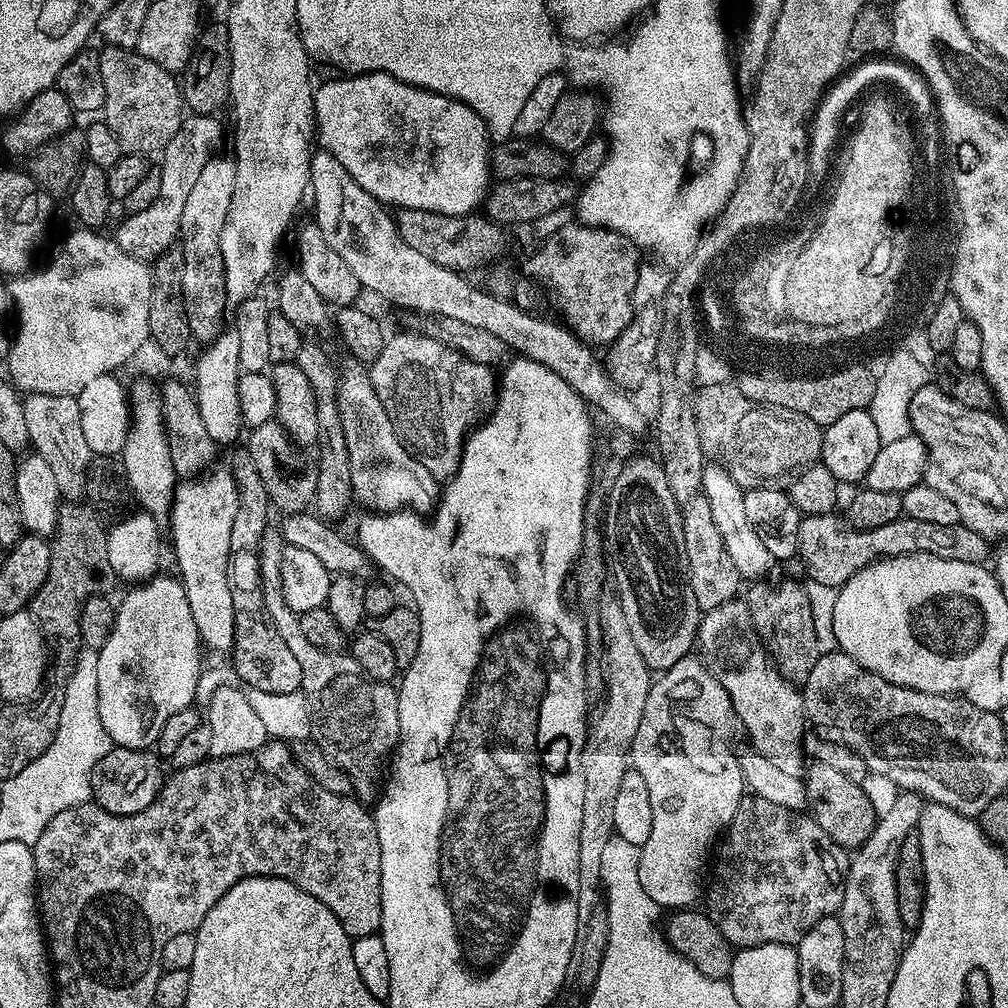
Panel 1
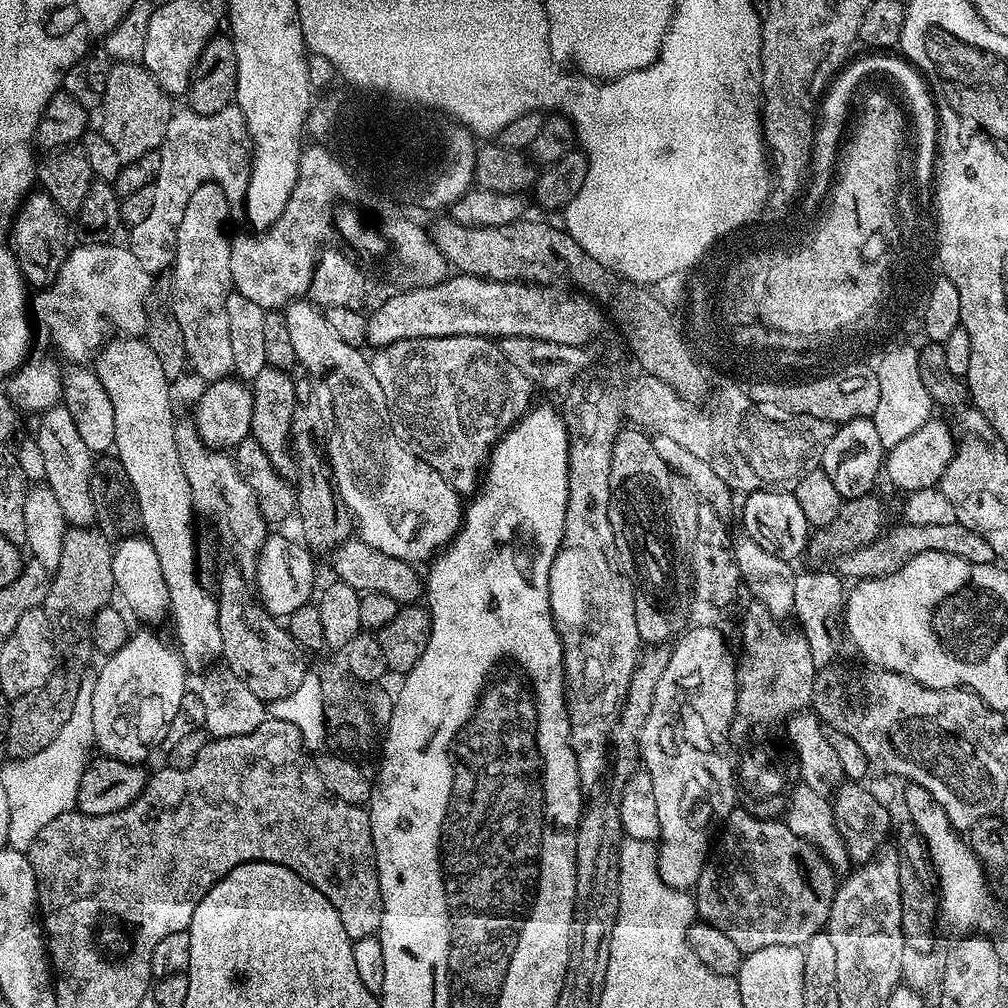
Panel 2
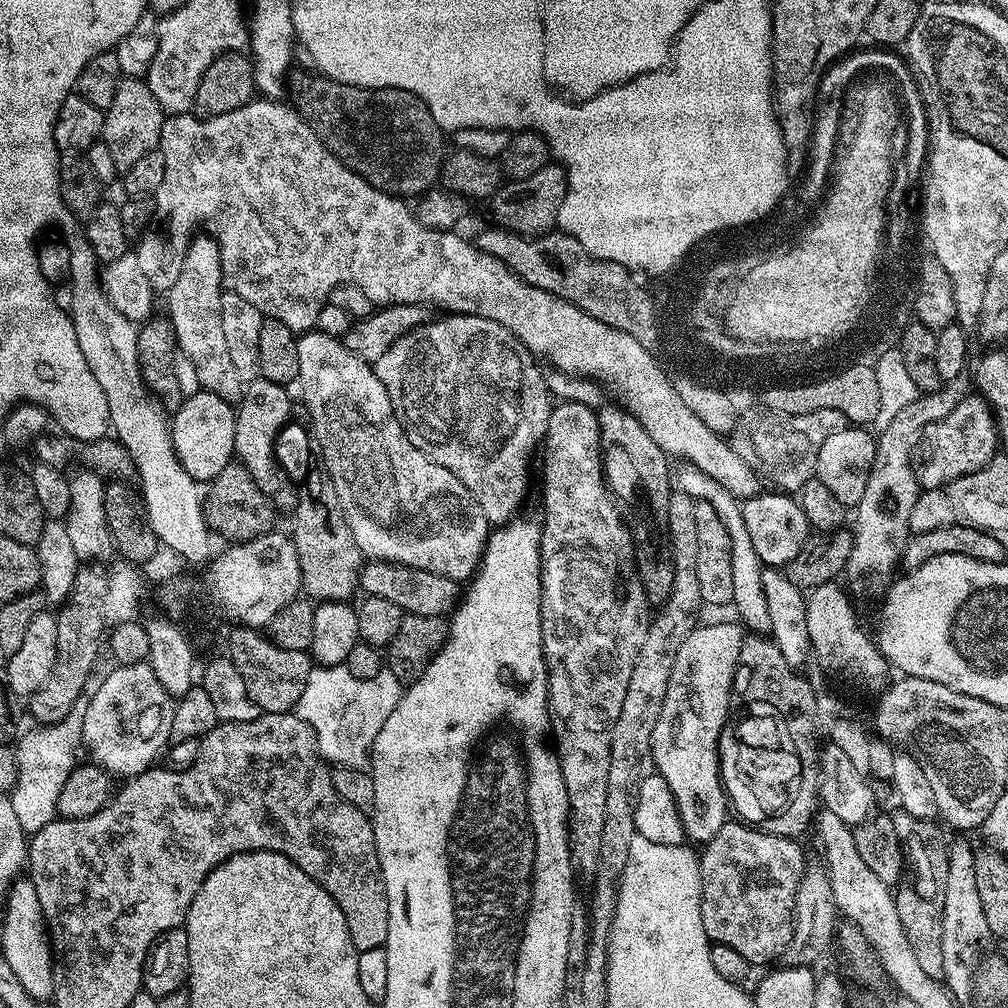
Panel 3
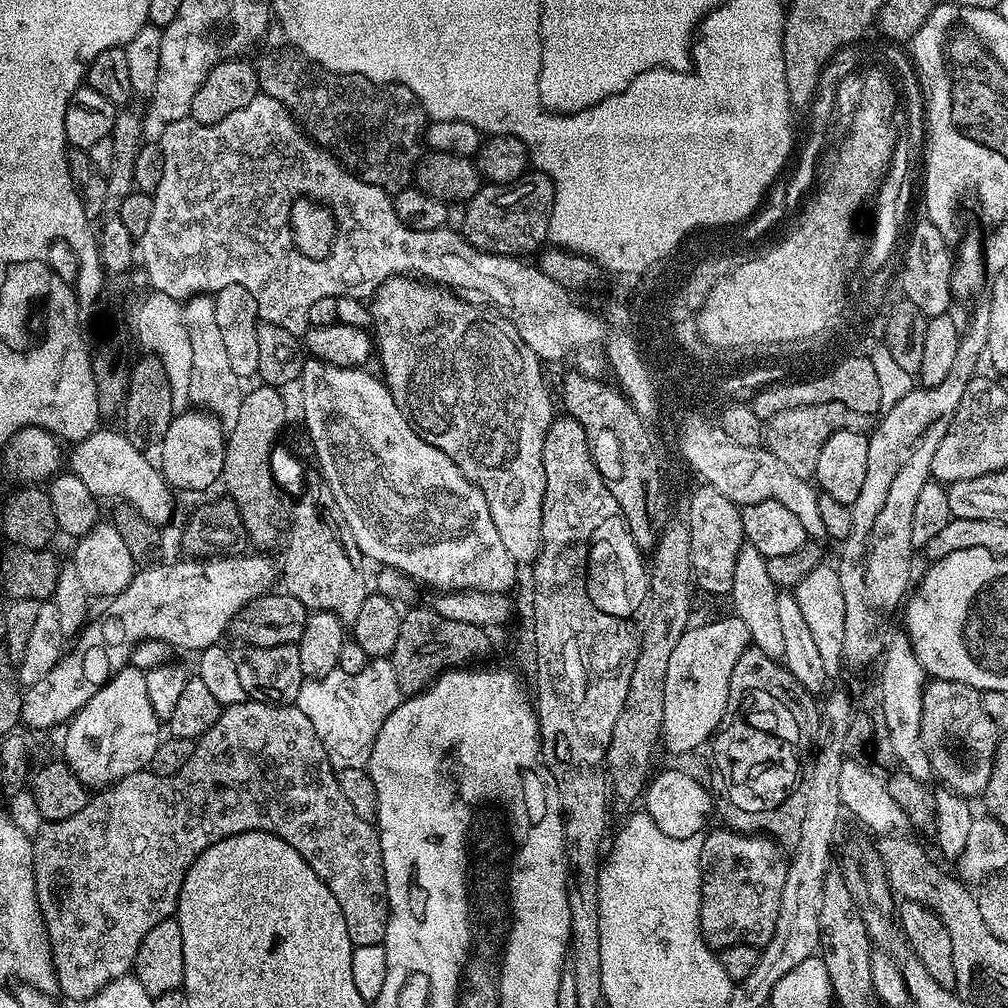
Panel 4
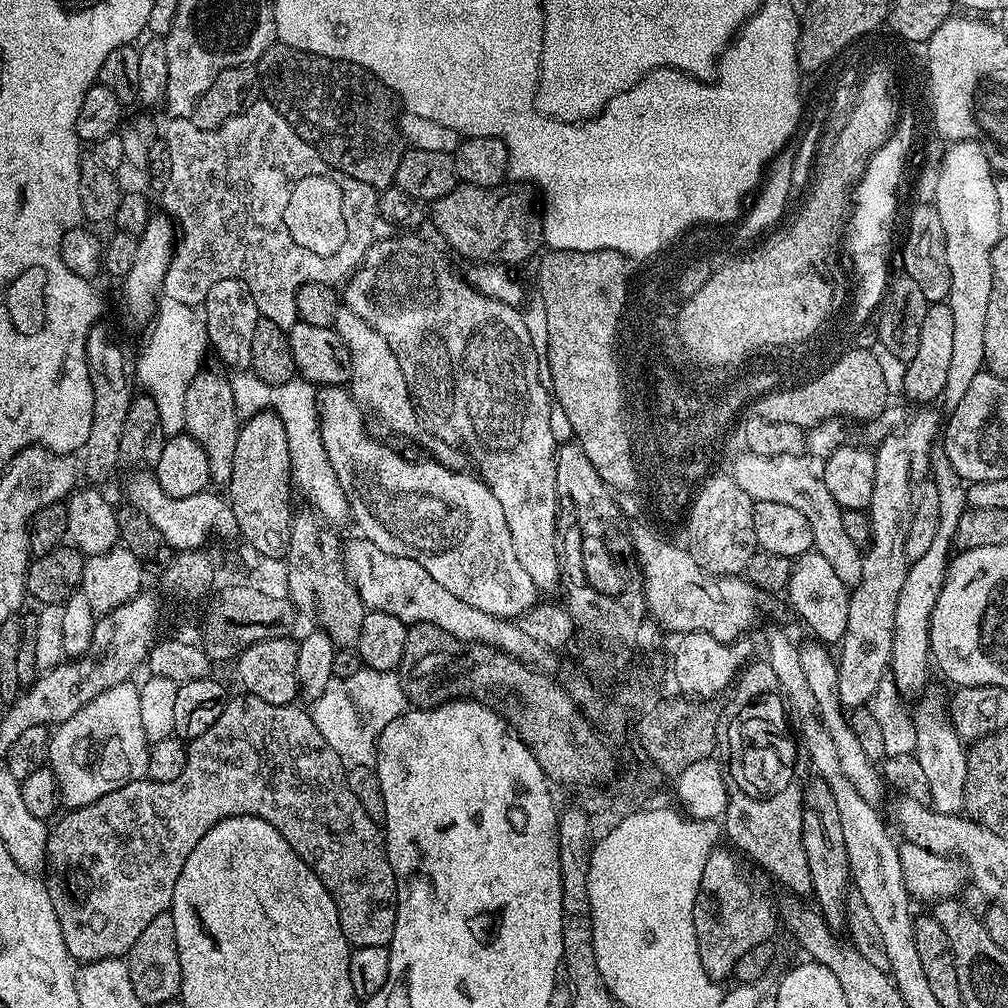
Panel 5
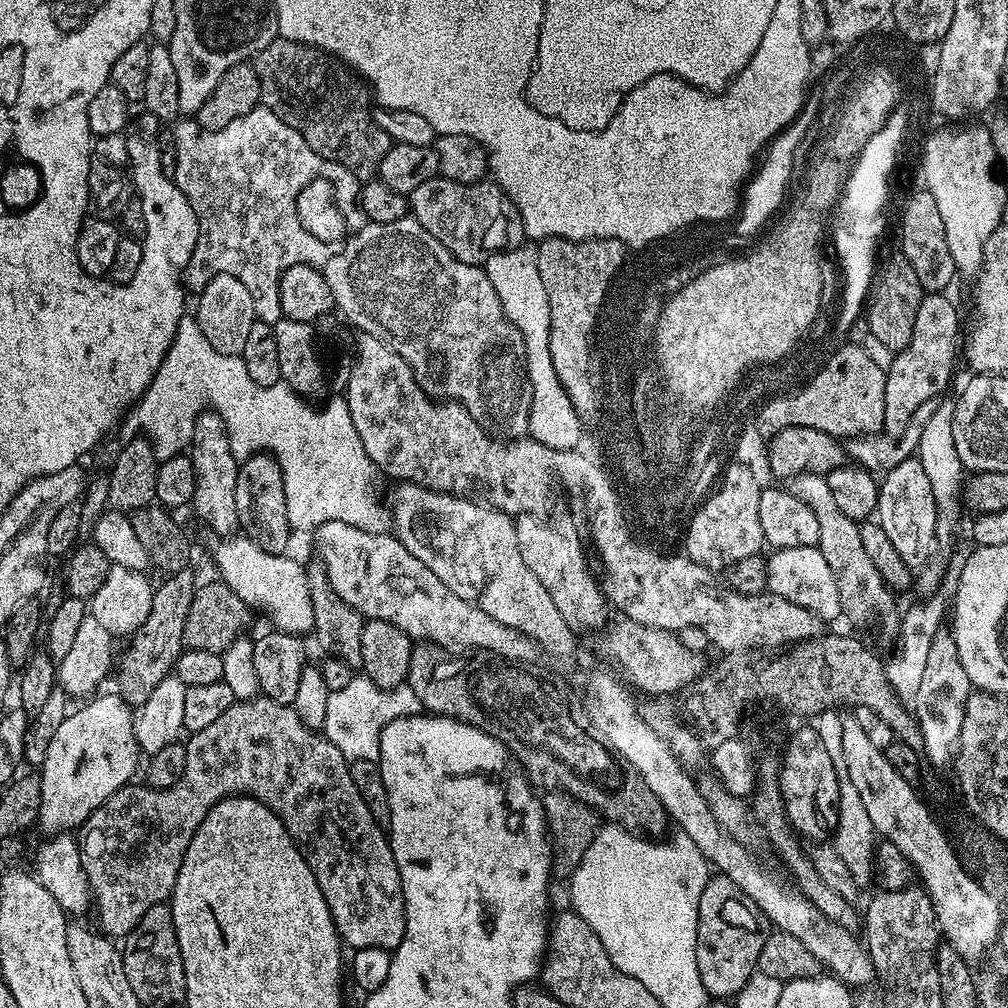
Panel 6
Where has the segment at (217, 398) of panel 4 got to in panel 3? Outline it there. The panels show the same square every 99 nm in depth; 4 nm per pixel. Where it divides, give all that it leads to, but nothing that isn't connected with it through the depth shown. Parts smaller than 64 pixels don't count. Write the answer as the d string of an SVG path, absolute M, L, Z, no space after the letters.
M207 234L193 235L182 258L178 282L174 282L174 286L167 289L166 315L172 322L179 351L194 366L194 374L198 374L201 389L218 394L223 400L235 401L241 395L242 382L234 370L222 331L220 294L223 283L224 275L216 241Z

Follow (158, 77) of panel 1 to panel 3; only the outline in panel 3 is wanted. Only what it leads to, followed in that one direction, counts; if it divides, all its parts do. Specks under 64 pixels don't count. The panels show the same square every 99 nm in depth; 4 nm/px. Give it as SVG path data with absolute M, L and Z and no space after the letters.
M124 76L118 90L114 92L114 102L104 112L104 130L102 142L110 146L110 154L114 157L117 173L123 174L138 162L138 158L157 151L162 126L166 114L162 106L158 106L158 98L154 98L147 79L139 76Z

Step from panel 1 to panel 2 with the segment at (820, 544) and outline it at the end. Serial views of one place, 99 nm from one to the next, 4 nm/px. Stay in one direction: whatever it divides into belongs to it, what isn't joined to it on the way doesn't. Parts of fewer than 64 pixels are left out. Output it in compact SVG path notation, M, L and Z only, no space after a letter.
M903 522L897 524L897 528L892 528L889 532L887 529L877 540L862 546L862 550L854 550L839 557L834 564L835 571L852 582L873 580L902 570L902 566L906 566L910 558L918 558L918 554L927 552L954 554L954 558L966 558L966 562L975 564L991 564L996 560L994 550L990 550L990 542L986 542L982 534L974 534L974 530L961 524L955 523L950 526L914 526Z

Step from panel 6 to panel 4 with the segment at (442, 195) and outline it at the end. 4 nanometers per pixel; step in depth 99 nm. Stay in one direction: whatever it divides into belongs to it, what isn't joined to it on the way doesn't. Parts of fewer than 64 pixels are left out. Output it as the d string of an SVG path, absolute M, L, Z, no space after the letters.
M533 171L515 184L485 183L478 194L474 194L474 198L463 205L462 235L483 252L493 252L499 256L527 257L527 252L535 253L549 243L548 231L555 193L554 182L545 172Z

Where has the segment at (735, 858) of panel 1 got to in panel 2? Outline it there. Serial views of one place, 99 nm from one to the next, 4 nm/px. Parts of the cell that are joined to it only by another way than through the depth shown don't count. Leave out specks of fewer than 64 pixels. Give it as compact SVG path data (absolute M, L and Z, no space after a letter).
M737 806L724 821L718 839L704 861L704 869L694 889L696 914L703 923L722 930L722 934L745 954L766 950L766 946L799 948L814 938L814 934L825 931L837 887L837 873L824 861L815 844L798 838L783 819L763 820L743 806Z

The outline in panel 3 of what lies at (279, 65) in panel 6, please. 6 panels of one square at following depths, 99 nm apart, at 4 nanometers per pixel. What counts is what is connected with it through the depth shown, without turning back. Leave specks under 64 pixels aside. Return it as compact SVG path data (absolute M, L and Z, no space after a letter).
M293 71L286 84L300 117L314 130L314 134L329 150L346 165L355 170L363 180L378 190L401 198L419 198L431 192L440 180L440 169L444 167L446 151L442 129L434 122L434 114L414 94L397 88L359 88L340 84L328 77L308 72Z

